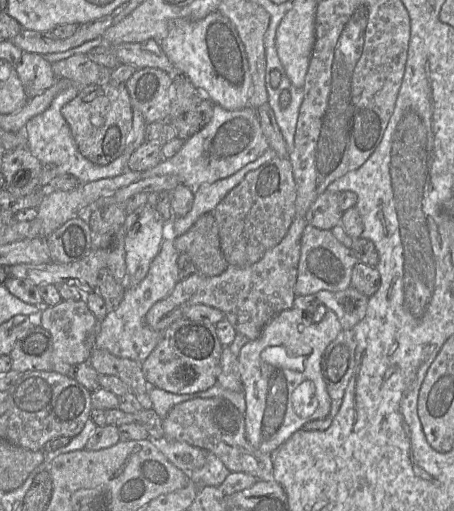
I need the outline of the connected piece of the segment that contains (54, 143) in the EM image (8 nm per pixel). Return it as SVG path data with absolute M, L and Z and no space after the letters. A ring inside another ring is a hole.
M75 86L66 88L53 99L50 106L44 112L34 116L26 123L23 134L26 137L29 151L41 164L57 165L61 167L65 173L75 176L81 183L112 178L129 171L128 161L130 155L122 154L108 165L99 166L86 159L78 150L70 127L61 114L61 109L66 103L75 98L81 89L82 88Z

